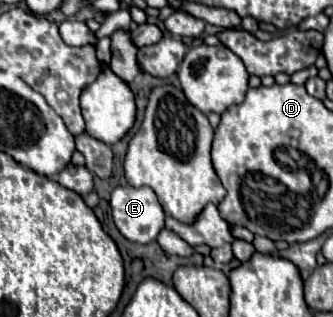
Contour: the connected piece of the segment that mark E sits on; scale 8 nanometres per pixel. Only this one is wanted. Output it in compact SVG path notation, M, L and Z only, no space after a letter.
M117 186L111 192L109 204L115 226L131 242L149 244L163 228L163 208L155 192L147 186Z

